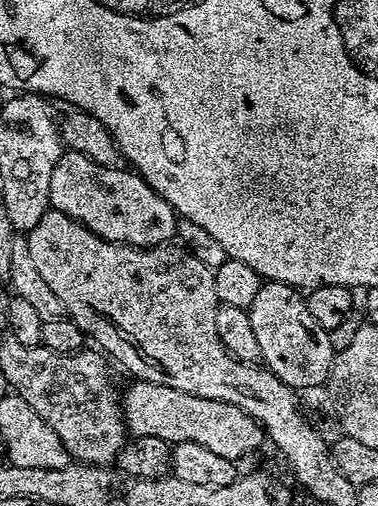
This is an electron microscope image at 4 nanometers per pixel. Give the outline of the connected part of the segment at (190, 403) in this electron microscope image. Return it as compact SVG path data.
M132 381L132 386L121 394L123 425L134 437L157 436L169 444L192 442L217 452L232 460L240 460L251 454L265 435L262 426L254 422L241 408L219 400L205 400L201 396L189 396L189 392L177 392L177 388L165 388L152 382Z

